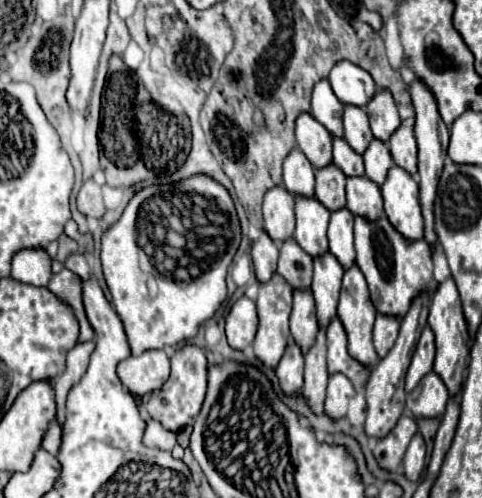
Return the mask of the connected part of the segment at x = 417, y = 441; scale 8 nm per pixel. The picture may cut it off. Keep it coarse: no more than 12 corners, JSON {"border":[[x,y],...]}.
{"border":[[411,439],[403,463],[407,479],[417,481],[425,469],[425,443]]}

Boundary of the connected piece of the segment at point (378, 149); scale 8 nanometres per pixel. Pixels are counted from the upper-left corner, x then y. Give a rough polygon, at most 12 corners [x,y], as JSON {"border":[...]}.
{"border":[[373,137],[365,159],[365,175],[383,185],[393,165],[387,145]]}

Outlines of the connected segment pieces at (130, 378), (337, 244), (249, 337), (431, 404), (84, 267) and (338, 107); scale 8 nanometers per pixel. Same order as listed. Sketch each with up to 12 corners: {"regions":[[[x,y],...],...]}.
{"regions":[[[163,349],[119,363],[121,383],[135,395],[157,391],[169,379]],[[331,211],[329,251],[347,269],[355,263],[353,215]],[[241,297],[227,315],[227,339],[245,349],[255,339],[255,301]],[[427,373],[407,397],[413,417],[441,417],[449,391]],[[71,253],[65,267],[89,279],[91,267],[81,253]],[[327,79],[313,87],[311,113],[343,137],[343,103]]]}

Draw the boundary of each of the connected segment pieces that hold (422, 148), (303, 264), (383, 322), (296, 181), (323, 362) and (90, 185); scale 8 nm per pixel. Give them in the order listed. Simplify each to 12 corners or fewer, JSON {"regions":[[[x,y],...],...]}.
{"regions":[[[409,87],[419,147],[419,203],[425,241],[437,249],[433,201],[449,129],[431,91]],[[293,237],[279,243],[277,273],[309,289],[313,259]],[[377,315],[373,343],[379,357],[387,355],[399,335],[399,319]],[[299,147],[283,161],[283,185],[313,197],[315,171]],[[325,329],[305,353],[303,393],[323,413],[327,389]],[[85,181],[77,207],[87,217],[103,217],[101,185]]]}

